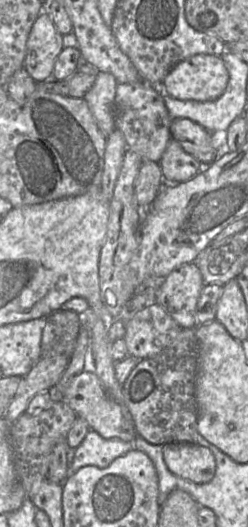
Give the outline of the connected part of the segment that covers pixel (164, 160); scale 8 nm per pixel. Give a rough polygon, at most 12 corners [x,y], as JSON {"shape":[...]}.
{"shape":[[172,138],[158,163],[164,182],[188,181],[203,165]]}

